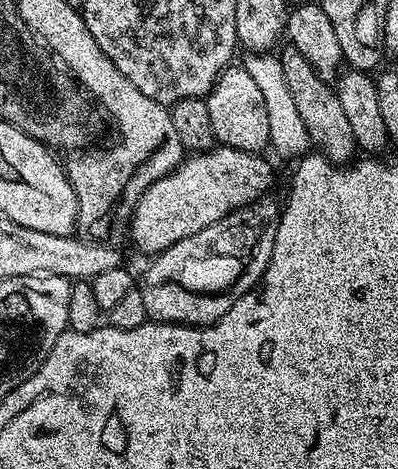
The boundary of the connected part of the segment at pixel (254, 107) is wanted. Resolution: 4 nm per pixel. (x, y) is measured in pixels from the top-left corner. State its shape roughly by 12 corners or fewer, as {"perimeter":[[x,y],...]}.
{"perimeter":[[245,66],[205,96],[221,146],[267,150],[268,109]]}

